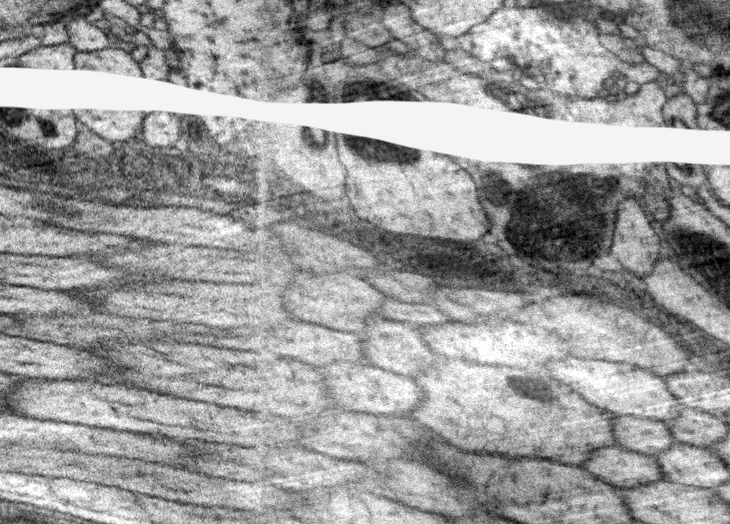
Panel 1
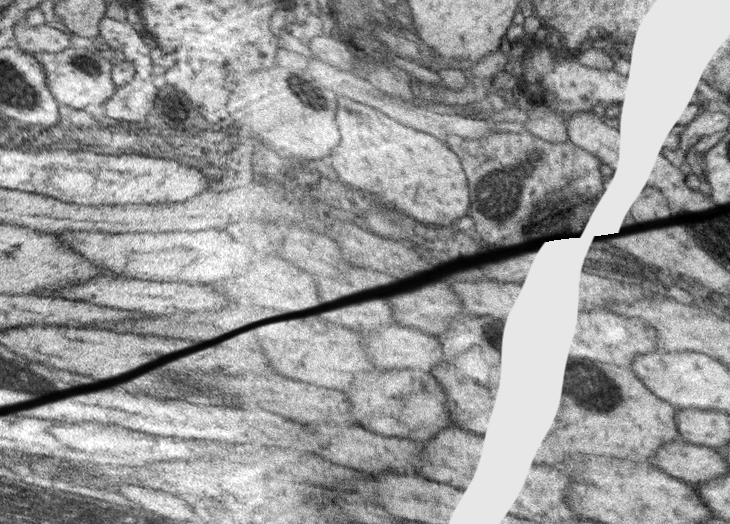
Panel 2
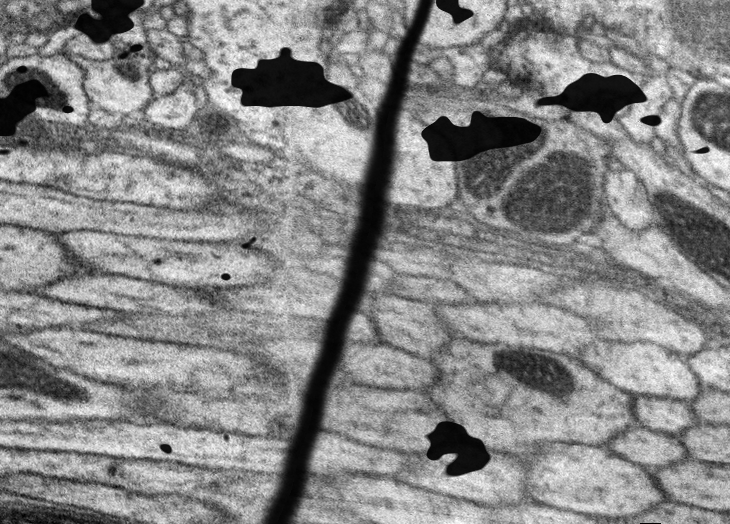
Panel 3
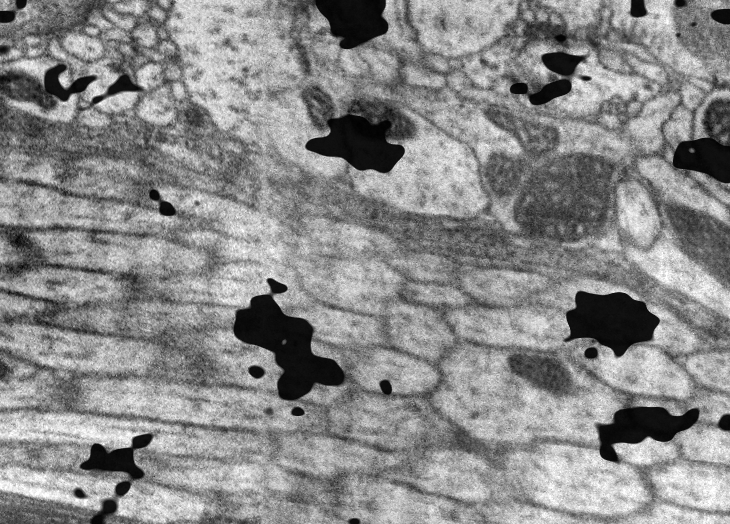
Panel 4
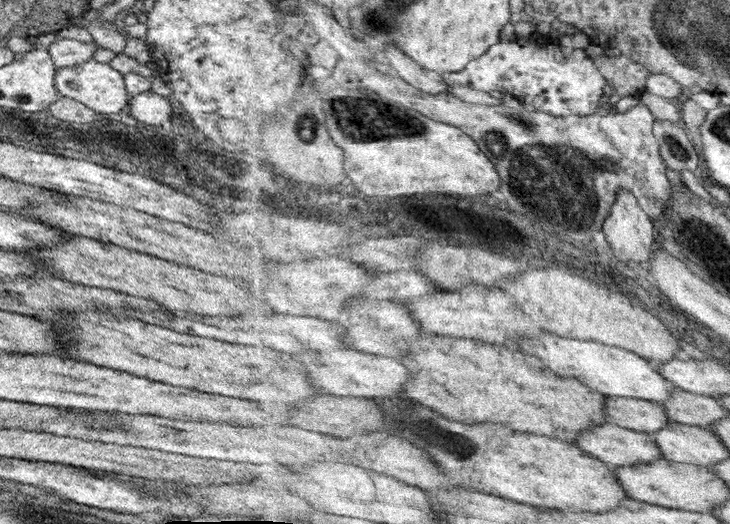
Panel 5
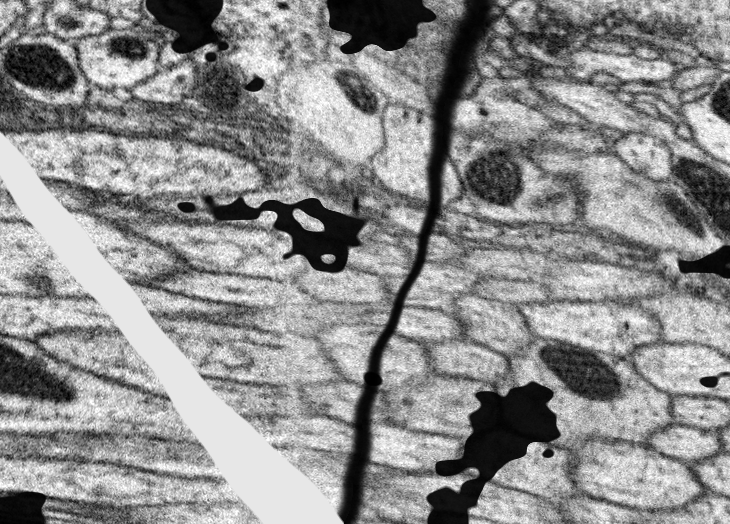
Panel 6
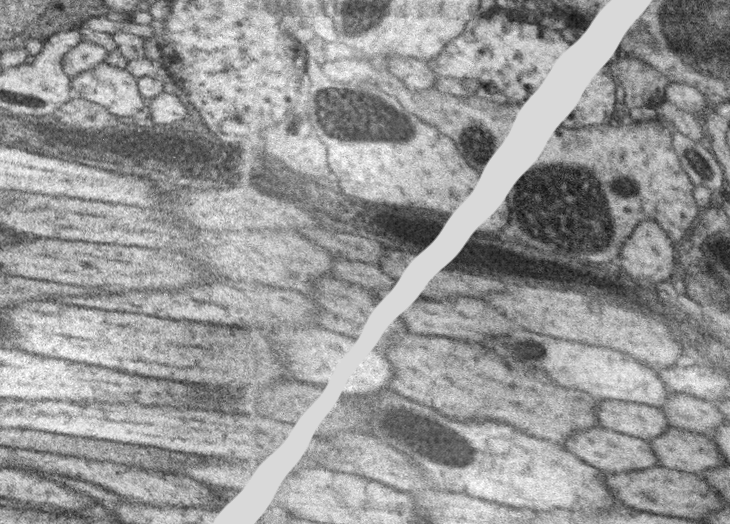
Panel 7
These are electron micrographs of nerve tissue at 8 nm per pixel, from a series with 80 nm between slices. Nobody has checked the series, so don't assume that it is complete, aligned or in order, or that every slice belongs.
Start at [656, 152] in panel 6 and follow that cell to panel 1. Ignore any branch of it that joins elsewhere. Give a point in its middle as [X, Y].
[637, 245]

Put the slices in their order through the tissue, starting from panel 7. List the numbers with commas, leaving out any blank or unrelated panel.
7, 5, 1, 4, 3, 2, 6

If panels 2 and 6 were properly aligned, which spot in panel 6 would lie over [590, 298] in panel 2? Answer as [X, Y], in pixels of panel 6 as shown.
[581, 285]

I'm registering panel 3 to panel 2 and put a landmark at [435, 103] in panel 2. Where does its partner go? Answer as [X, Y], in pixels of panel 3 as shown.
[424, 84]

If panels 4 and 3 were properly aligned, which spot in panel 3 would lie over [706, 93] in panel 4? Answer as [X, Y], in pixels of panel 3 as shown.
[692, 88]

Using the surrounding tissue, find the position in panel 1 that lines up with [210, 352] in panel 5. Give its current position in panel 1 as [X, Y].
[209, 361]

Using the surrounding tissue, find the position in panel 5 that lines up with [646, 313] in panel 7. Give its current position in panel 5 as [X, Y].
[626, 304]

